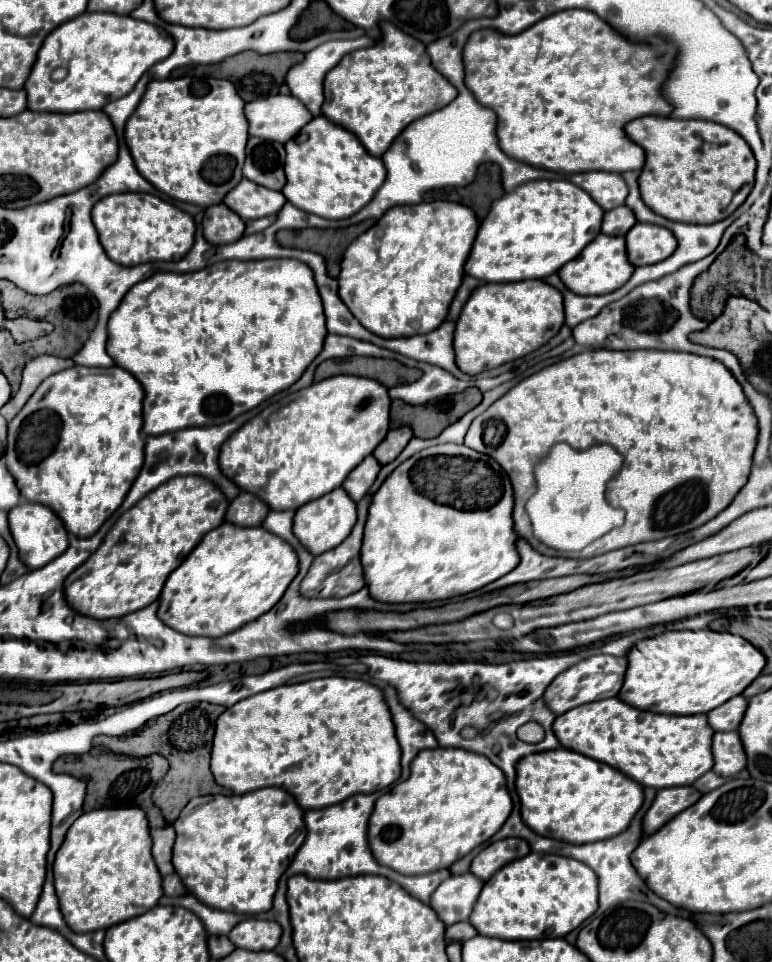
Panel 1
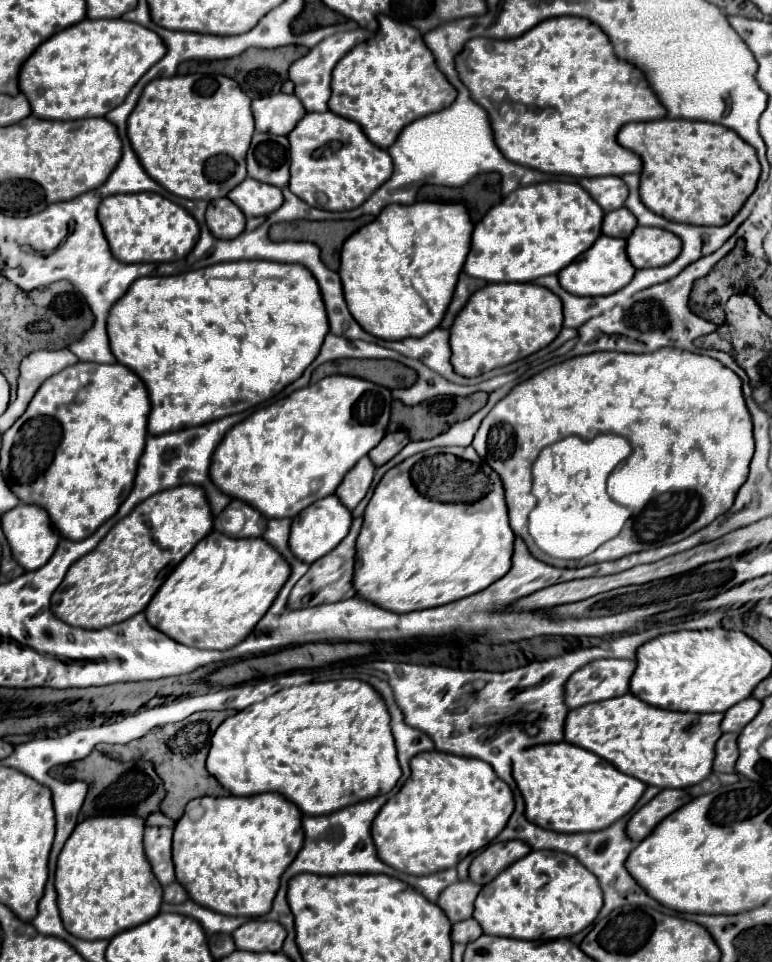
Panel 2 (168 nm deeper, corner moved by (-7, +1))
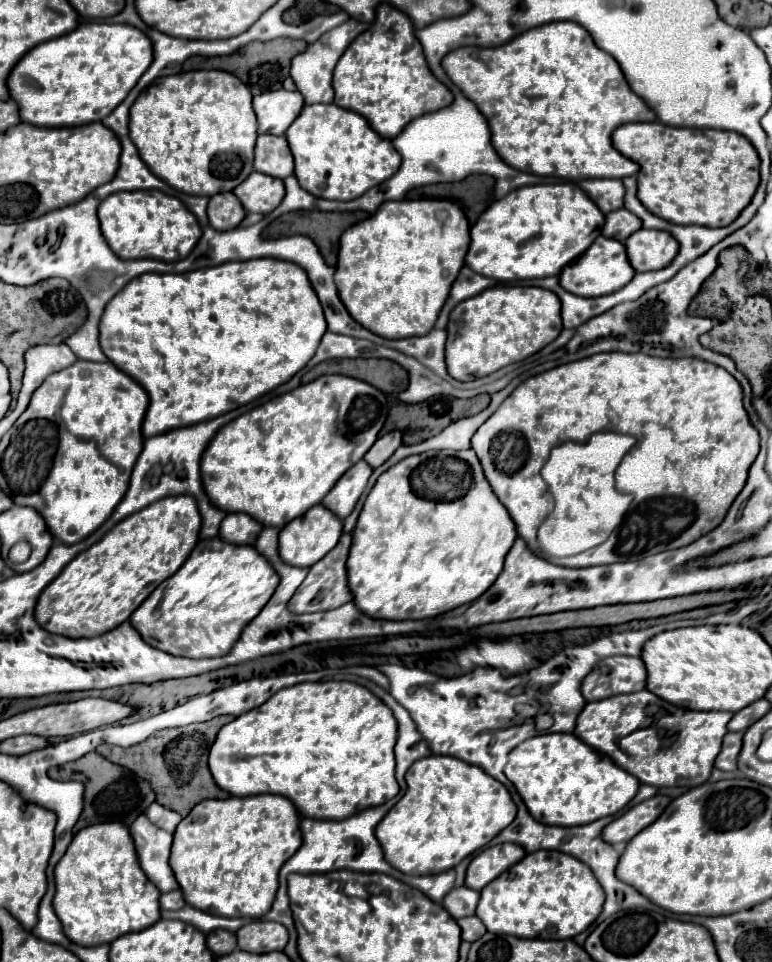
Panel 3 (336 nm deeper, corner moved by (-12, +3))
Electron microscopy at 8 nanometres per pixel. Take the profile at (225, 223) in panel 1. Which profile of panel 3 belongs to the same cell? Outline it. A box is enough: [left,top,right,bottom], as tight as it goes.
[208,194,246,230]

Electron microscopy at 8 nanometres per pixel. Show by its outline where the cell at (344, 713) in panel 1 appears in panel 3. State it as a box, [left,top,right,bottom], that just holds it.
[208,682,398,820]

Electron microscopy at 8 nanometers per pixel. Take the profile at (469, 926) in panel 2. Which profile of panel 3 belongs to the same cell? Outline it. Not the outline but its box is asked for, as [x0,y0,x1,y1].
[458,916,486,942]

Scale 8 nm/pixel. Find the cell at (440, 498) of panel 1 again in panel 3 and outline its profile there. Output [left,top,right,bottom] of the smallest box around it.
[348,450,516,620]

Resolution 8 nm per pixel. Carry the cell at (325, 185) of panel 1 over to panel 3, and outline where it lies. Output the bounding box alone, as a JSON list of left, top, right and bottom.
[286,104,400,200]

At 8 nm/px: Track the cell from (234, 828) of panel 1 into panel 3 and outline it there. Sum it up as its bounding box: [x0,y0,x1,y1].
[170,794,300,918]

